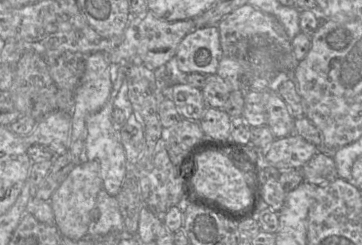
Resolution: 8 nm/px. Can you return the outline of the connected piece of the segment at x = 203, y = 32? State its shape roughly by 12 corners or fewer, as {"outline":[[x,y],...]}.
{"outline":[[217,26],[186,35],[175,58],[184,75],[217,73]]}

